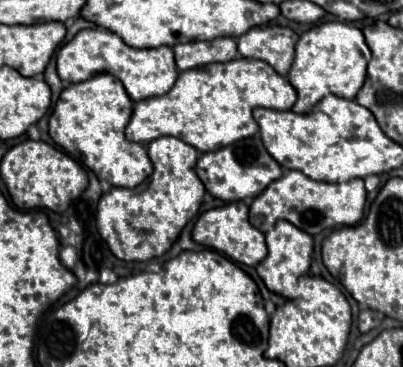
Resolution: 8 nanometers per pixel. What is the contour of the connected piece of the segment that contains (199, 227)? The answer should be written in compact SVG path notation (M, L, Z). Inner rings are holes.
M231 202L221 208L203 212L193 226L193 240L203 246L223 252L231 260L241 262L245 266L257 266L267 256L265 234L249 224L249 206L245 202Z

